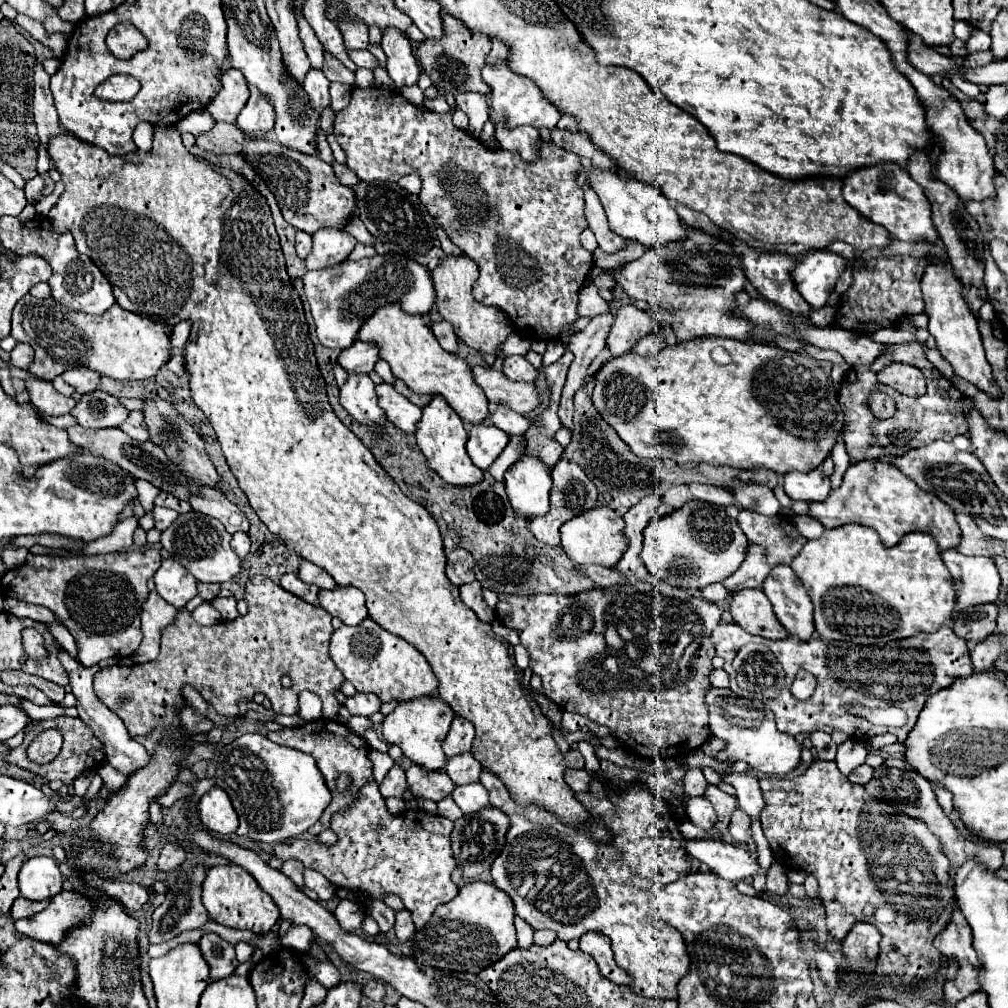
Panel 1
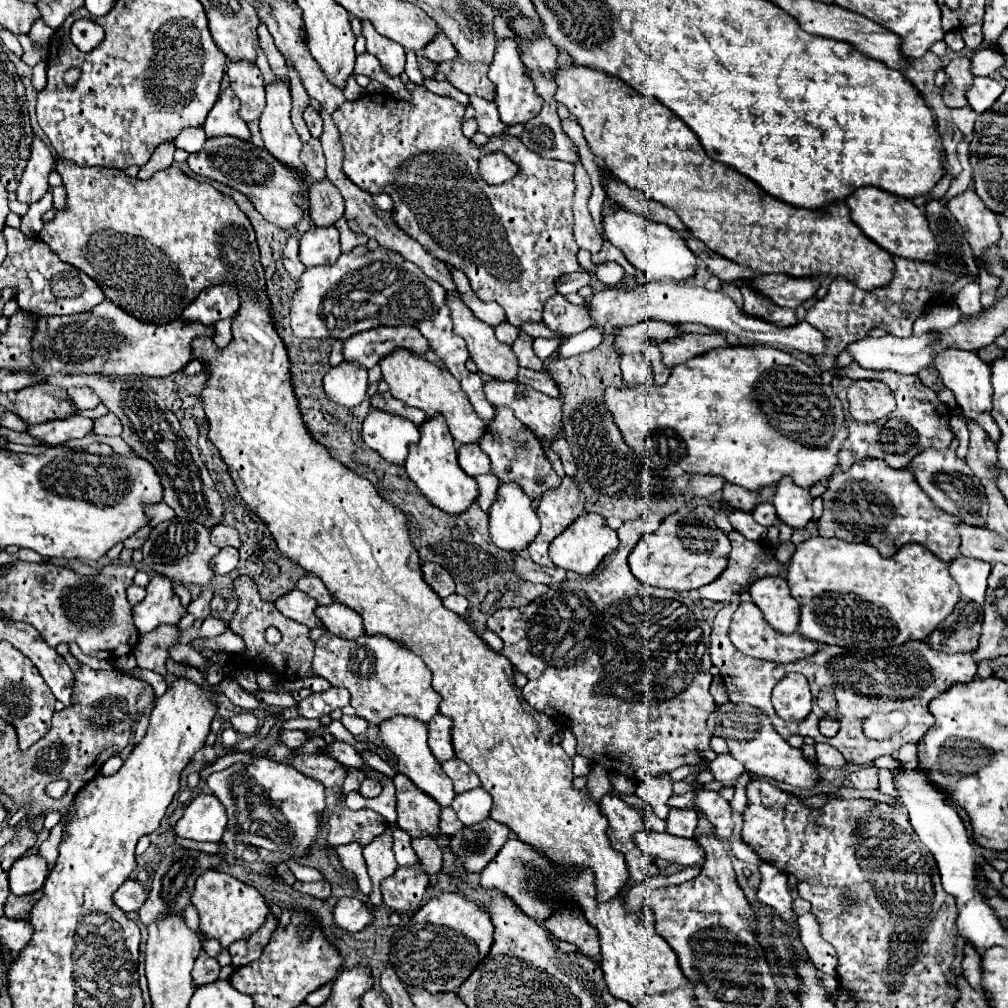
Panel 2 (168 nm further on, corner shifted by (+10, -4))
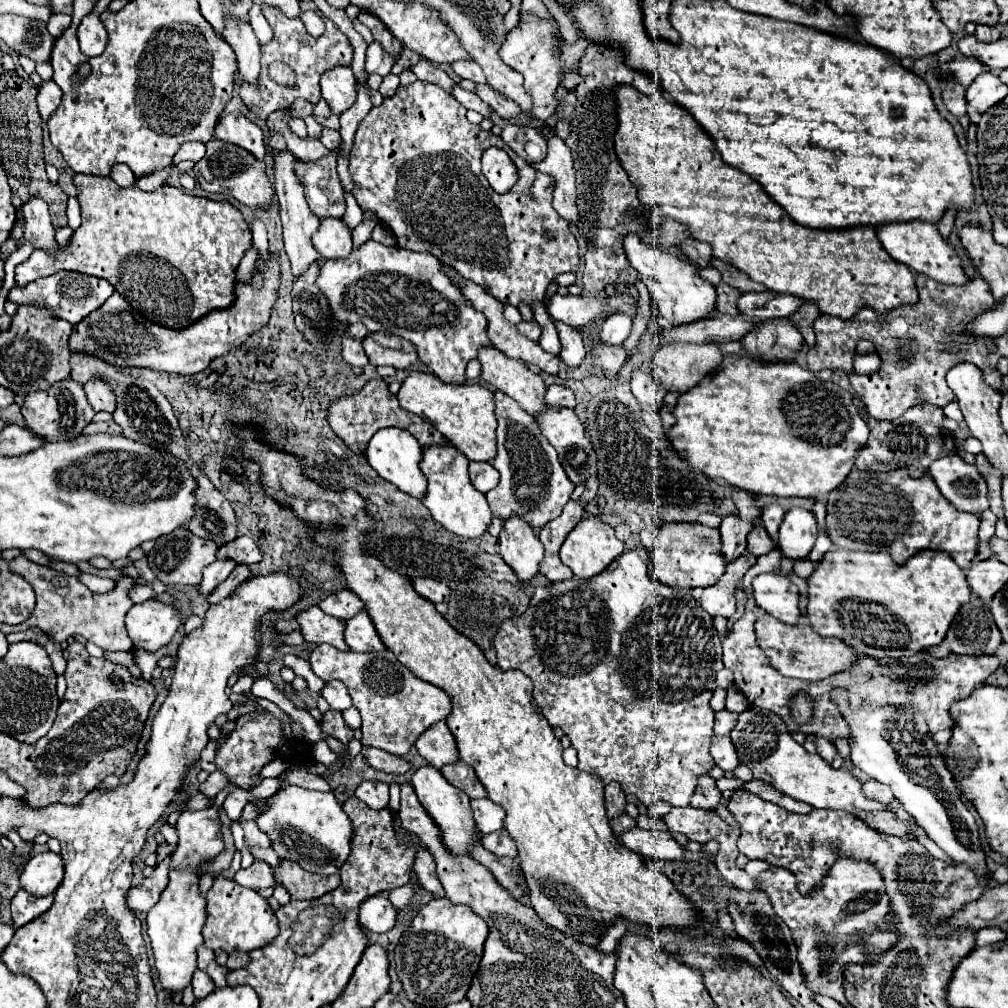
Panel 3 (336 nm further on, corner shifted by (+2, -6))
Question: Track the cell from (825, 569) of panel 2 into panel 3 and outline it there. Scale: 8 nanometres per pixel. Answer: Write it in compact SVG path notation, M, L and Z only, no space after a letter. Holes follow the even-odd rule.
M832 550L822 556L814 572L806 578L808 584L808 622L820 636L836 636L844 640L850 648L856 648L860 654L874 658L906 658L918 650L940 644L952 616L970 600L970 588L966 584L966 574L962 568L956 568L956 562L948 552L924 550L912 556L906 564L896 564L888 554L878 552L852 552L852 550Z

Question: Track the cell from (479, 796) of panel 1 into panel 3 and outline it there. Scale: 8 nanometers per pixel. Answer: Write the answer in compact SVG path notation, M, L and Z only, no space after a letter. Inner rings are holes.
M478 798L478 800L470 800L472 806L472 814L474 814L474 822L478 826L478 830L482 834L490 834L502 828L504 824L504 808L500 808L498 804L494 804L488 798Z

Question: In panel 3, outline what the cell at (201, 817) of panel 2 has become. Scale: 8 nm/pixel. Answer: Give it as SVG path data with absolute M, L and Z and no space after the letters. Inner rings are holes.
M212 804L204 810L186 810L176 822L180 836L178 848L170 864L170 882L160 902L148 912L148 936L154 952L154 966L158 970L160 984L168 994L176 994L190 986L194 972L198 970L198 946L202 940L202 926L206 922L206 902L198 892L196 864L206 862L224 850L220 830L220 804Z

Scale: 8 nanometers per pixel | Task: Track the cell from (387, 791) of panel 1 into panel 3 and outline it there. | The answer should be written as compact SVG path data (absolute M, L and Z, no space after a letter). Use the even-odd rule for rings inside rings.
M362 782L356 788L356 798L372 810L388 808L388 784L386 782Z

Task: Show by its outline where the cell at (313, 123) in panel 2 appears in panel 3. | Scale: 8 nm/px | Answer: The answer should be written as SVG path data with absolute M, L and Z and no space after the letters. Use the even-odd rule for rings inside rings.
M322 128L320 142L322 142L328 150L336 150L336 148L338 148L338 142L340 142L340 134L336 134L336 132L330 130L330 128Z

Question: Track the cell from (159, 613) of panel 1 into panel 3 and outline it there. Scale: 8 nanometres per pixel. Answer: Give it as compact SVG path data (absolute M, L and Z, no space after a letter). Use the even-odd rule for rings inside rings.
M136 584L132 590L130 590L130 598L132 602L146 602L154 596L154 590L148 586L148 584Z

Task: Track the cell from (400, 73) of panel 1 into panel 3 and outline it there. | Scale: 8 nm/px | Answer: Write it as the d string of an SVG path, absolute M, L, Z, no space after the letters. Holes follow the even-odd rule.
M360 12L360 14L358 14L358 20L372 30L374 42L378 42L388 54L398 56L398 54L402 52L404 46L400 44L400 40L396 40L396 38L390 34L390 30L386 30L386 26L384 26L376 16L372 16L372 14L368 14L368 12Z

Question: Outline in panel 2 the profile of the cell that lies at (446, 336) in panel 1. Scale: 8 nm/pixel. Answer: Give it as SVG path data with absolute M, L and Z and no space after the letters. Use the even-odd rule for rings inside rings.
M378 326L344 340L344 358L360 362L366 368L376 366L394 350L408 350L422 356L428 350L428 340L412 326Z

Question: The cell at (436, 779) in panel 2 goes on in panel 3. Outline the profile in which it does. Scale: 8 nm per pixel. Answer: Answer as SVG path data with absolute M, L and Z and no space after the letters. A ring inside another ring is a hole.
M424 764L420 766L414 776L412 776L412 786L416 790L416 796L420 800L420 804L426 808L426 812L434 818L434 822L440 826L444 844L454 852L454 854L466 854L470 852L470 844L472 844L472 834L478 832L474 818L472 818L472 810L470 810L470 798L460 792L458 788L454 788L452 784L444 782L444 776L438 768L432 768L432 764Z

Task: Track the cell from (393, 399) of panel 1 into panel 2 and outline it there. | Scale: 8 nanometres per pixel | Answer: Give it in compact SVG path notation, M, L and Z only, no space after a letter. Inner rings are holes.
M372 408L362 424L362 440L374 452L378 452L388 464L404 466L408 446L418 442L418 426L412 426L406 418Z

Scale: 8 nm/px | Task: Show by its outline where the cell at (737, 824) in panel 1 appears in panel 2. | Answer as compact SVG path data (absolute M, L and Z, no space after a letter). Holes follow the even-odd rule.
M698 790L694 796L694 806L714 824L716 834L720 840L726 840L732 834L732 818L730 818L730 804L718 794L710 790Z

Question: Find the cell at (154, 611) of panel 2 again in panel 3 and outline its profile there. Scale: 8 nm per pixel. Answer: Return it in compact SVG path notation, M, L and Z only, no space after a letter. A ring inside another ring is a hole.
M150 598L142 604L134 604L126 614L128 636L136 650L144 648L154 652L172 640L174 632L182 626L182 618L182 612L172 604Z

